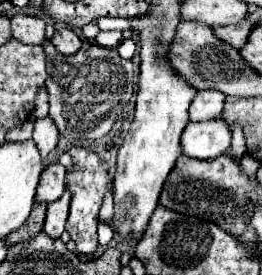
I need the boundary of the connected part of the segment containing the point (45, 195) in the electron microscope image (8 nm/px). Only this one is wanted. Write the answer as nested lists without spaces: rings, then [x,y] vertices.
[[[51,164],[41,172],[35,200],[49,204],[57,200],[63,194],[63,190],[65,190],[65,168],[61,164]]]

